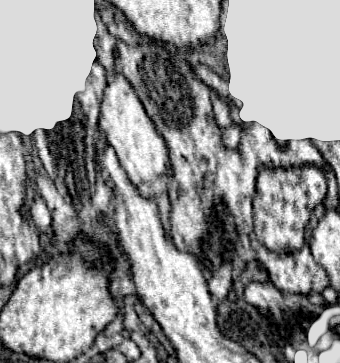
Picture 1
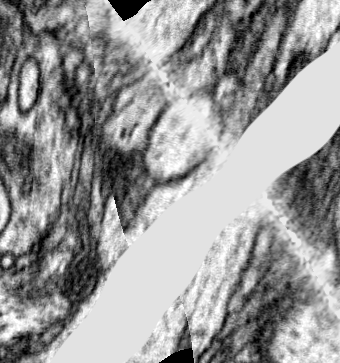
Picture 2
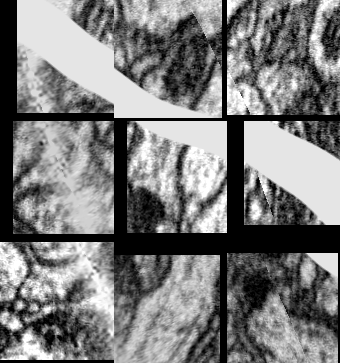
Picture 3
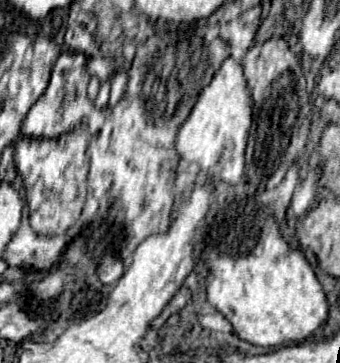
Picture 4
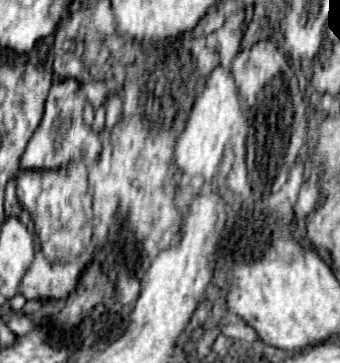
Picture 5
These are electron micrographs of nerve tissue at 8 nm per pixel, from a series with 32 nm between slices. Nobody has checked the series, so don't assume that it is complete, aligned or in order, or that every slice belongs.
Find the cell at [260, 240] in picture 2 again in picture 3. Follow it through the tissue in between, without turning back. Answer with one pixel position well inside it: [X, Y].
[255, 207]

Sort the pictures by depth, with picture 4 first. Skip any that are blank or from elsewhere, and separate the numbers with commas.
4, 5, 1, 3, 2

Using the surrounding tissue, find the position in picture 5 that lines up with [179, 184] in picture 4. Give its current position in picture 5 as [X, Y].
[185, 197]

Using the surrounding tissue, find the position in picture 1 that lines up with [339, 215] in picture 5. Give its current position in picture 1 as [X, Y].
[4, 229]

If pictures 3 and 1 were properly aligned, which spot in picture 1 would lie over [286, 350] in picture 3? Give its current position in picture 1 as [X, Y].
[64, 327]

